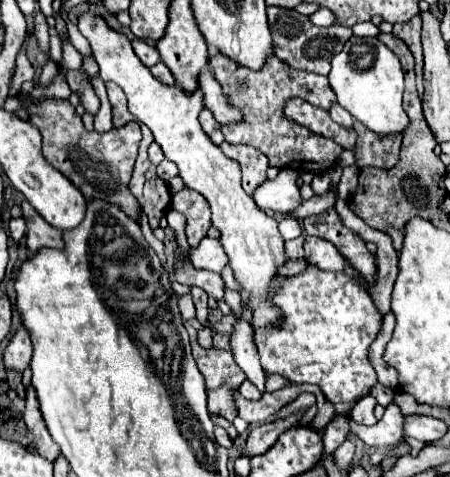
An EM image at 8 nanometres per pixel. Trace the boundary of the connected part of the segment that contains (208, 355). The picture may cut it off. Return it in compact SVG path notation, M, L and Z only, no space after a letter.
M187 321L183 325L189 331L193 357L207 383L208 410L229 421L235 419L237 407L233 393L239 389L241 381L247 379L243 369L235 363L231 351L223 351L217 347L203 349L197 341L197 331Z

